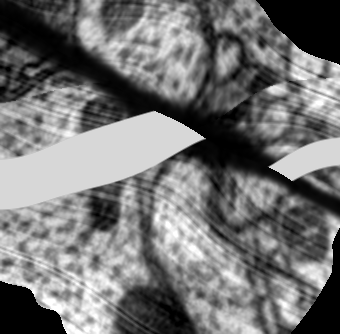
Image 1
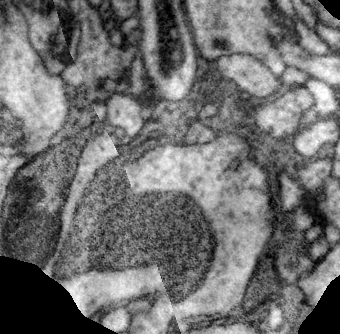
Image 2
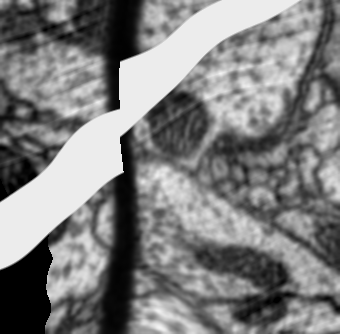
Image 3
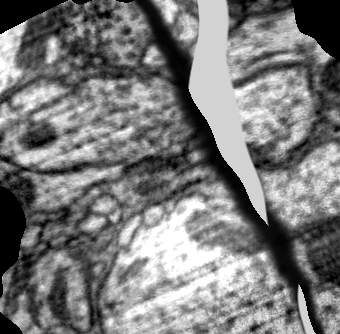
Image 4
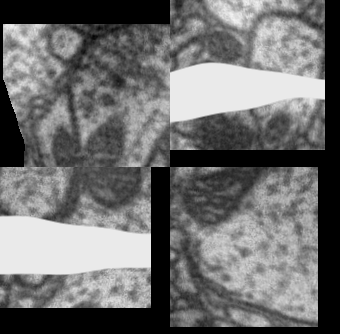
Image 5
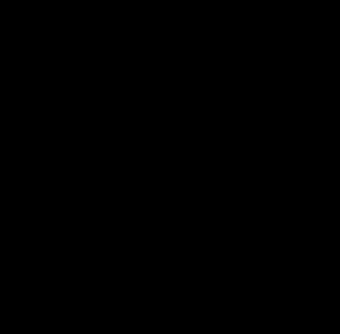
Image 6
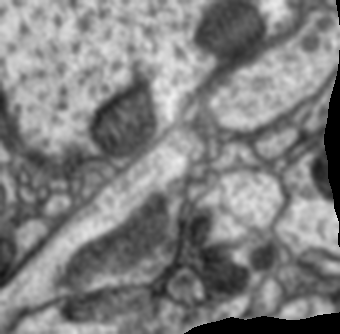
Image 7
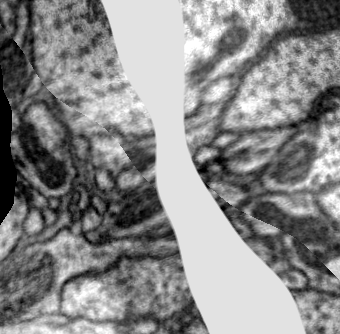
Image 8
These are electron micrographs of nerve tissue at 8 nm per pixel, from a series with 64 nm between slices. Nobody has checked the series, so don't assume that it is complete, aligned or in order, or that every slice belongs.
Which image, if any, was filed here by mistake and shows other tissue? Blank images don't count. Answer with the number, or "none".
2

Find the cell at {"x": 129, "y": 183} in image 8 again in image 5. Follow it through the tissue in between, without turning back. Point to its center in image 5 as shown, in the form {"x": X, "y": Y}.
{"x": 175, "y": 238}

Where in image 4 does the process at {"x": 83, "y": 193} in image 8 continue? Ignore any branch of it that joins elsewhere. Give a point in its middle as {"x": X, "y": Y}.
{"x": 96, "y": 224}

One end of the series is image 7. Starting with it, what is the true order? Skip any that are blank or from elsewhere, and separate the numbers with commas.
7, 3, 5, 1, 4, 8

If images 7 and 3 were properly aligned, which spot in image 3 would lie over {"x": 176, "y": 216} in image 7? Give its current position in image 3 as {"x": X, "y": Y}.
{"x": 144, "y": 227}

